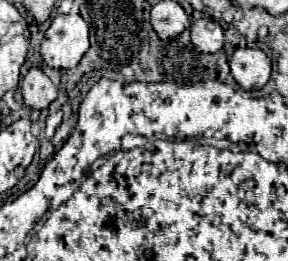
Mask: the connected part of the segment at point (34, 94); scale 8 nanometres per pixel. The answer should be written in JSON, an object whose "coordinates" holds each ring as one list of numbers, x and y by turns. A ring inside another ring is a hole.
{"coordinates":[[32,67,22,79,24,103,32,109,46,109,58,95,54,83,42,73,42,69]]}

